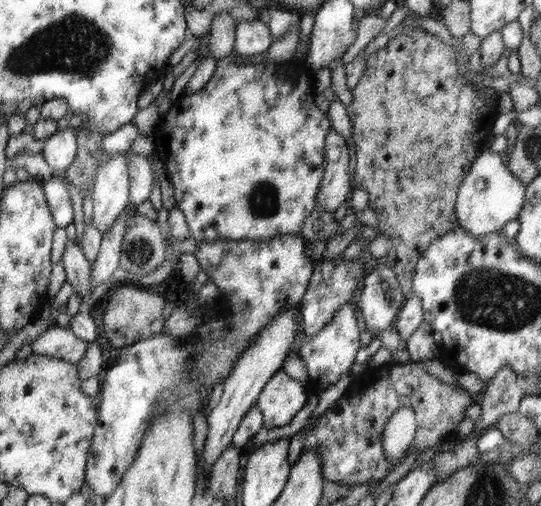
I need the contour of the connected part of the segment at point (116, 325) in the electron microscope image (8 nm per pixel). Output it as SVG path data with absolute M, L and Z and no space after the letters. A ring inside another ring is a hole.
M115 287L104 310L104 330L114 348L132 344L140 330L162 316L164 298L148 288Z

